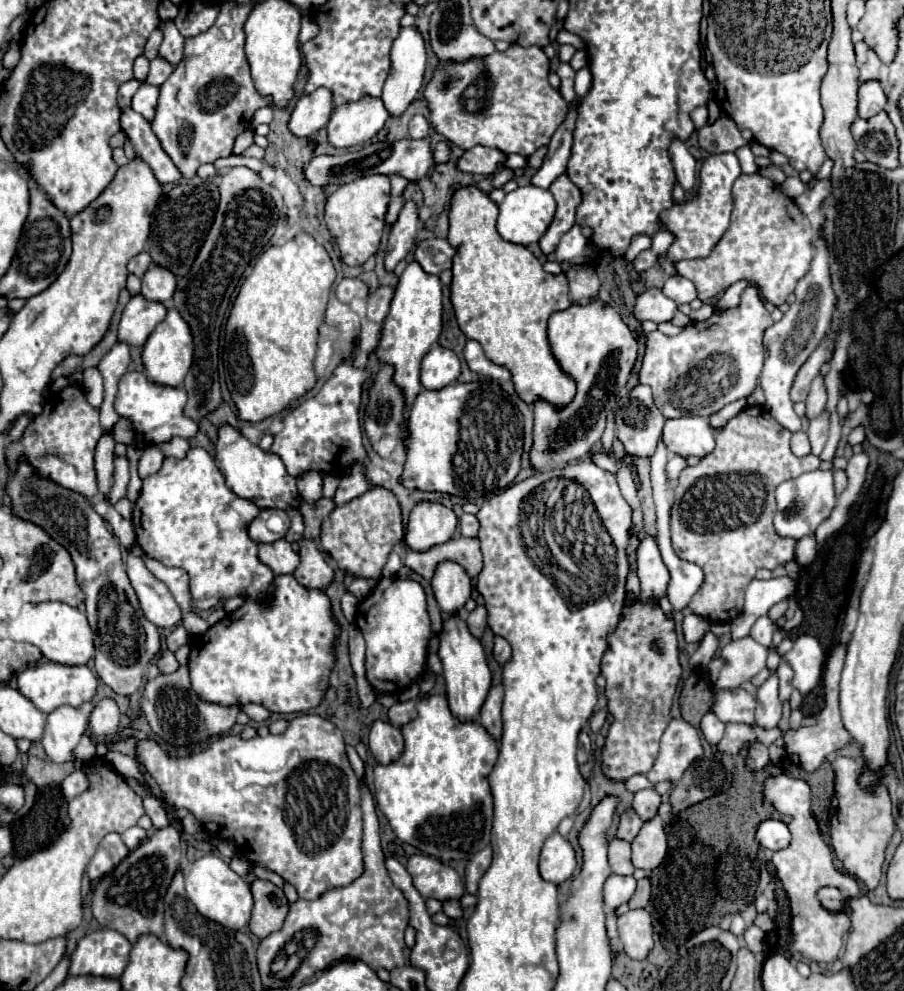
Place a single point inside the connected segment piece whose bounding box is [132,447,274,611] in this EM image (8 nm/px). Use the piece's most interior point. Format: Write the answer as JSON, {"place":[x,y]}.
{"place":[180,517]}

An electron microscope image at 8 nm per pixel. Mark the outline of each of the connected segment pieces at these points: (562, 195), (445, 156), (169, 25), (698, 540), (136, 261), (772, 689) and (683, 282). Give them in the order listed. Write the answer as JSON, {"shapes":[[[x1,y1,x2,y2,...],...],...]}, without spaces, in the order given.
{"shapes":[[[560,175,552,187,550,187,550,193,554,195,556,203,558,203,558,209,556,209,556,215,554,215,554,221,550,223,548,231,542,235,540,239,540,249,544,255,550,255,556,247,558,247,558,241,560,237,572,229,574,225,574,219,576,219,576,207,580,205,582,201,582,193,580,189,566,177,566,175]],[[438,141,434,147,434,165,444,165,450,161,450,145,446,141]],[[172,21,164,23,162,33,164,33,164,39,160,45,160,57,164,57,172,65,178,65,184,57,184,37,180,35,180,31]],[[746,407,746,409,742,409,736,417,732,417,730,423,728,423,724,429,714,431,716,449,714,449,710,455,706,455,706,457,702,459,702,463,692,465,692,467,688,465,688,467,680,473,680,477,678,477,676,497,674,497,674,505,672,505,672,519,670,519,670,527,672,527,672,545,674,545,674,551,676,551,676,555,678,555,680,559,692,561,692,563,696,563,698,567,704,569,706,579,704,579,700,591,692,597,692,601,690,601,688,607,692,609,692,613,702,615,704,619,708,619,708,621,712,621,712,623,732,623,732,621,738,617,738,613,742,611,742,605,744,605,744,589,746,589,746,585,754,579,754,575,756,575,758,569,766,567,766,569,772,571,772,569,776,569,778,565,784,565,784,563,788,563,788,561,794,559,794,545,796,545,796,539,782,539,782,537,774,531,774,527,772,527,772,519,774,519,774,513,776,513,774,489,776,489,782,481,786,481,786,479,794,479,794,477,798,477,798,475,802,475,802,473,806,473,806,471,818,469,818,467,820,467,820,459,818,459,818,457,796,457,796,455,790,451,790,435,792,435,792,433,790,433,788,429,784,429,782,425,778,425,776,419,774,419,764,407]],[[138,253,136,257,130,259,130,263,128,263,128,271,134,273,134,275,138,275,138,277,142,277,142,275,146,273,146,269,150,267,150,263,152,263,152,259,150,259,148,253]],[[778,677,770,679,756,693,756,723,762,729,774,729,782,715,782,703,778,699]],[[680,275,668,277,664,287,662,287,662,293,666,297,670,297,672,301,676,301,678,305,680,303,690,303,690,301,696,299,696,287,694,287,694,283,690,279,686,279,686,277,680,277]]]}

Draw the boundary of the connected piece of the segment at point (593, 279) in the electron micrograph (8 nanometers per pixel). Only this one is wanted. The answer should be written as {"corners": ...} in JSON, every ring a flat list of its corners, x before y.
{"corners":[[570,265,566,271,568,285,570,285,570,299,574,303,588,303,588,299,598,295,600,281,592,265]]}

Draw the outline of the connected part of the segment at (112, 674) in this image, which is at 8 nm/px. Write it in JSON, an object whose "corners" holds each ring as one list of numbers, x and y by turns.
{"corners":[[22,461,18,471,8,481,8,495,12,497,12,509,18,517,40,525,56,543,64,545,76,565,78,585,86,593,86,617,94,631,96,647,96,673,116,693,132,695,144,677,146,665,160,653,160,633,156,625,148,623,138,605,136,593,128,581,120,545,106,529,102,517,92,509,90,501,80,493,62,489,60,485,40,479,34,469]]}

